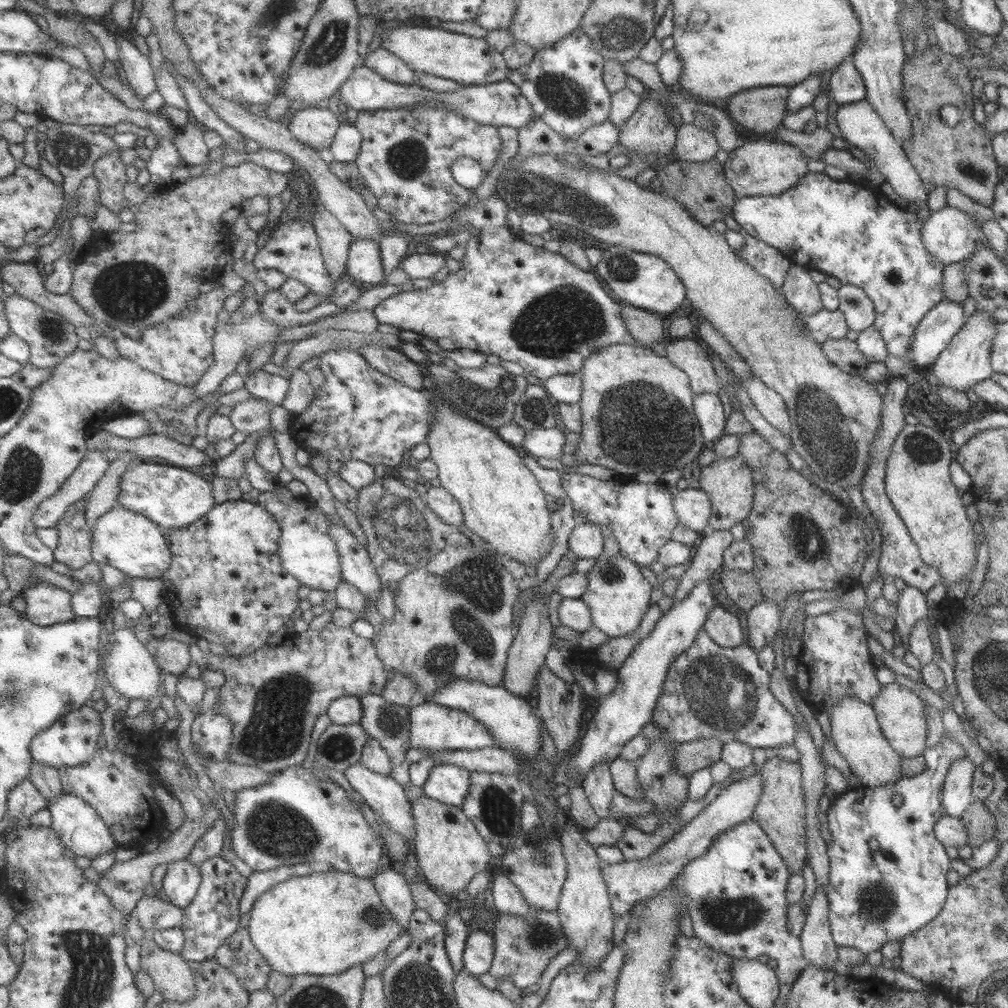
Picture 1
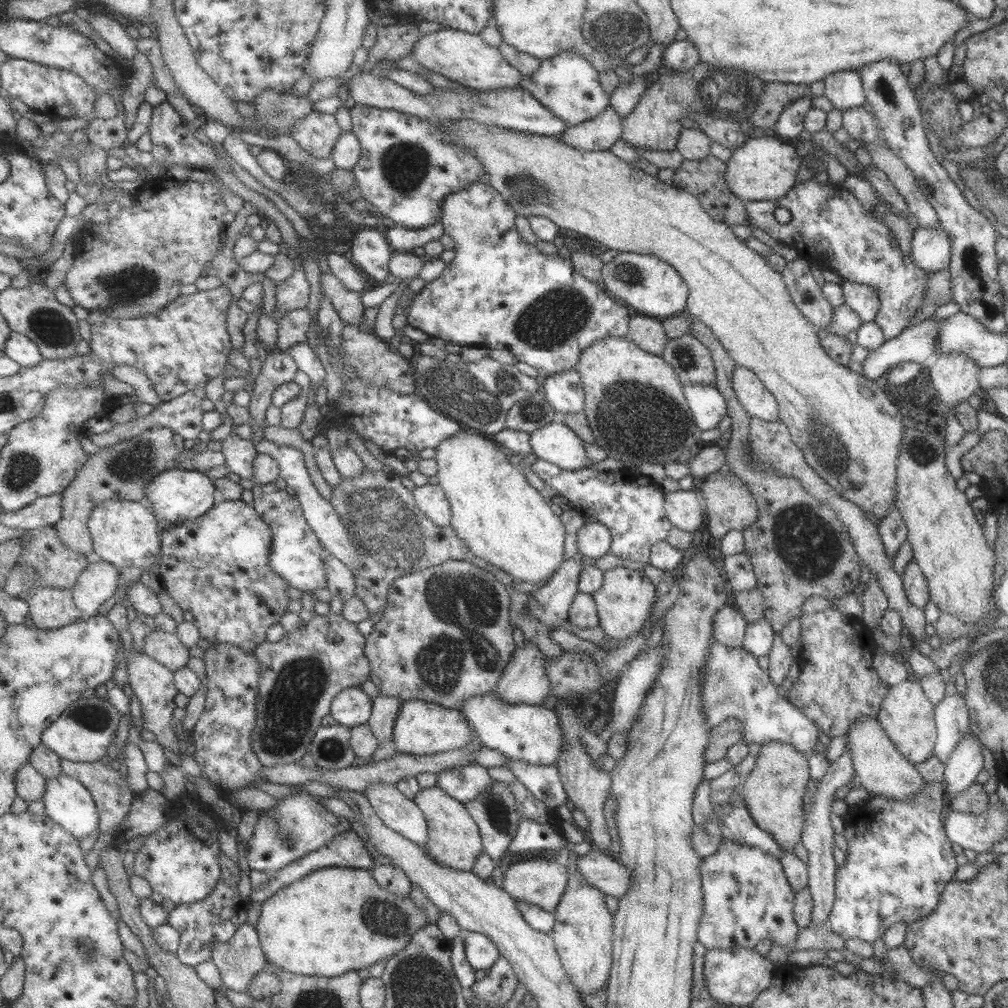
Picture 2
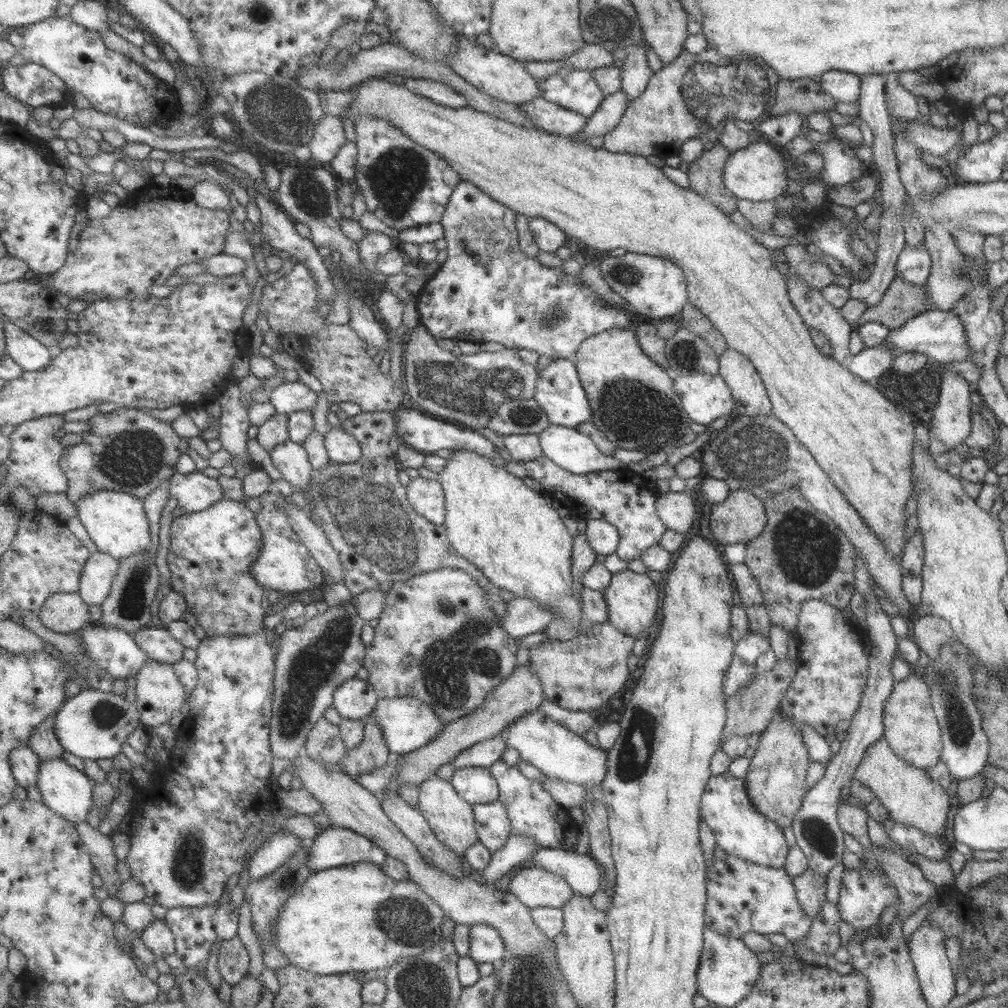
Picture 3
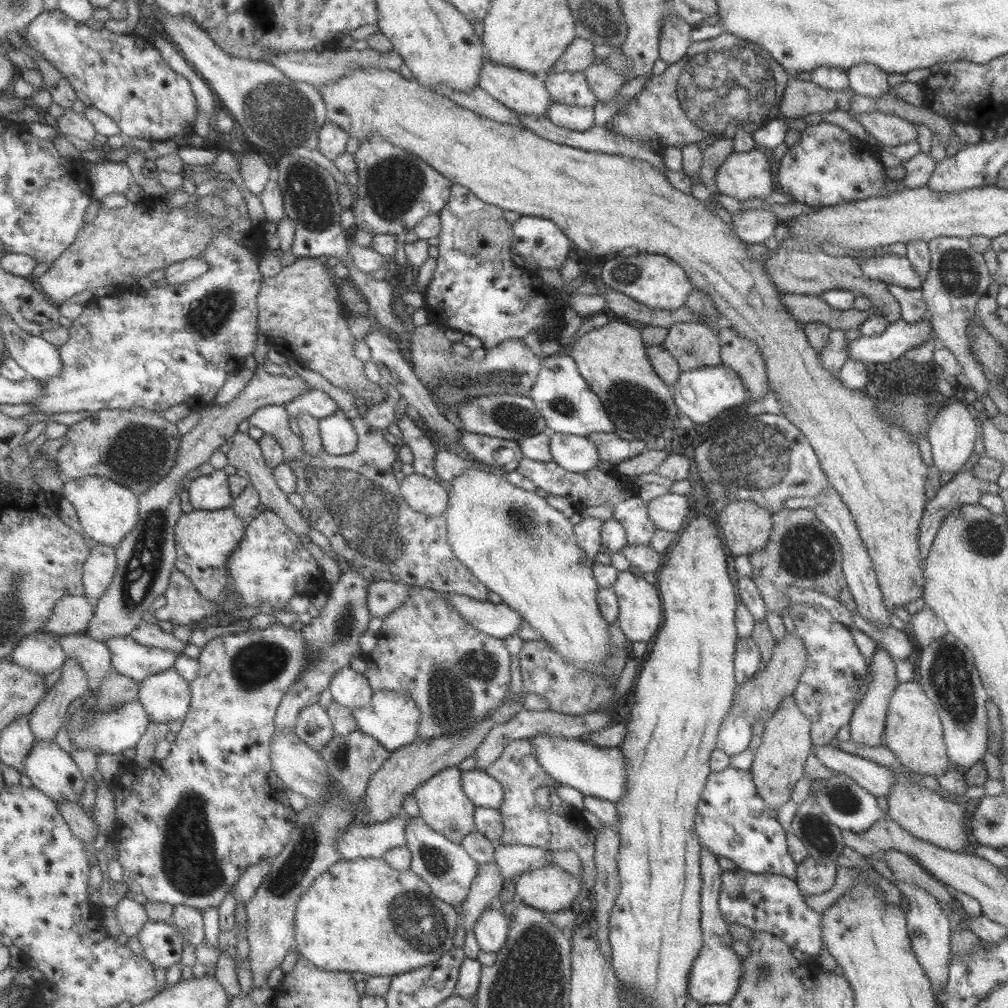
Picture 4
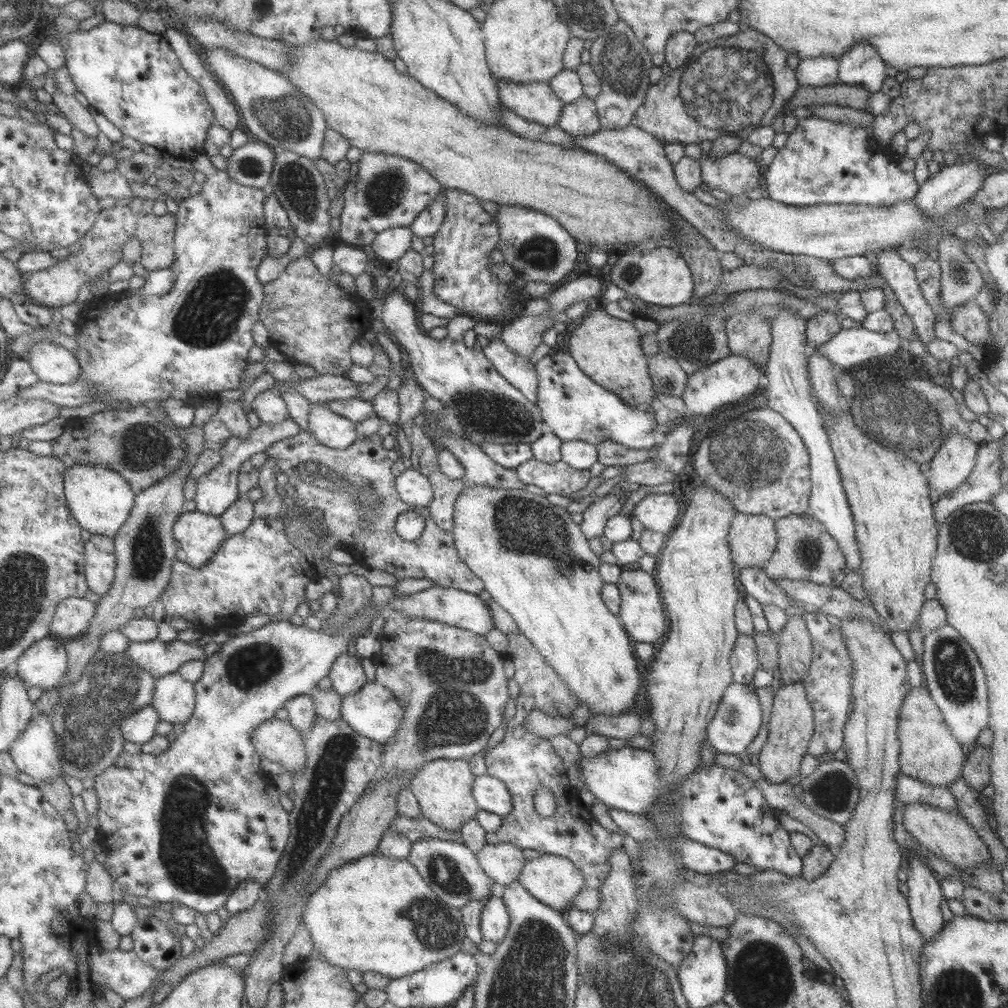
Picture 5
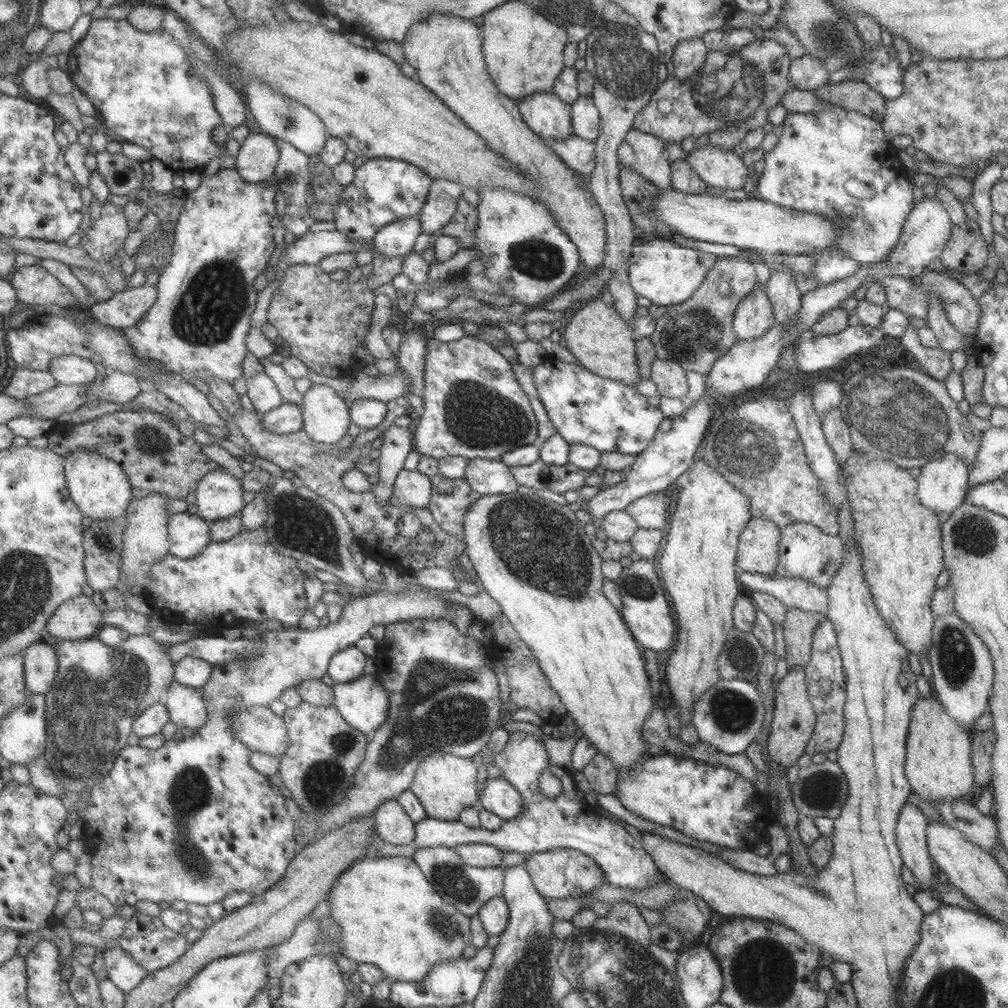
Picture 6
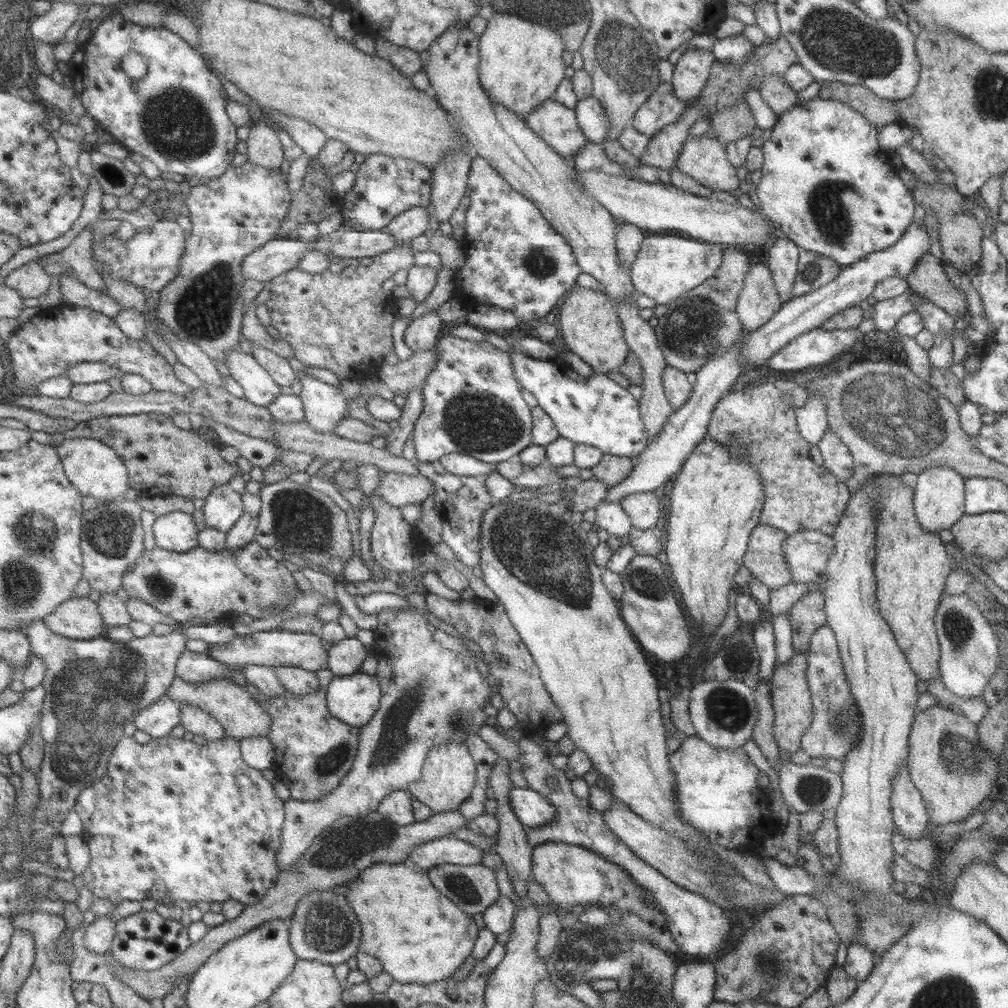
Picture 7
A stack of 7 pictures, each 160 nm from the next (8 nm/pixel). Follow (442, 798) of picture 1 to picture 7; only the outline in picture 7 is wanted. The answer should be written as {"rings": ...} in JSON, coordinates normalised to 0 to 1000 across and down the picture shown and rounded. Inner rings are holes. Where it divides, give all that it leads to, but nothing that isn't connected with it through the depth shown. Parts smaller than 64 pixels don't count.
{"rings":[[[507,779],[504,782],[505,799],[514,814],[523,820],[542,818],[547,815],[550,802],[534,786]]]}

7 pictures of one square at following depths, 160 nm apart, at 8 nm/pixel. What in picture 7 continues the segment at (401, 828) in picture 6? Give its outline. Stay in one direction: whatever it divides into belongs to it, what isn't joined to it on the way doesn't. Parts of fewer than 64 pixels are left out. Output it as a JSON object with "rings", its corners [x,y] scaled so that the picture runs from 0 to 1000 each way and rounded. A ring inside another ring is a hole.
{"rings":[[[406,784],[390,786],[380,794],[375,804],[384,816],[406,819],[414,815],[411,805],[411,792]]]}

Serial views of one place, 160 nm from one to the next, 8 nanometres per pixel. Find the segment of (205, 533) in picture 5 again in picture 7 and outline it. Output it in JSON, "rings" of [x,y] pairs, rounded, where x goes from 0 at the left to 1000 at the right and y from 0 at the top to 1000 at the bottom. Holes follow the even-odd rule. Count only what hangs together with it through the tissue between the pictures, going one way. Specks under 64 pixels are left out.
{"rings":[[[169,508],[155,514],[151,524],[160,545],[184,549],[197,543],[197,522],[189,509]]]}

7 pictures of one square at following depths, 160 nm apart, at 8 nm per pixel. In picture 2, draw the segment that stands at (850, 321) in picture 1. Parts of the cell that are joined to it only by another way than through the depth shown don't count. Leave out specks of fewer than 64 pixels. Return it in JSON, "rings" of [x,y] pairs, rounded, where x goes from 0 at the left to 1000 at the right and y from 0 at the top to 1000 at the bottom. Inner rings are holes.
{"rings":[[[836,278],[833,285],[837,301],[849,312],[852,320],[858,321],[867,318],[873,303],[867,285],[842,278]]]}

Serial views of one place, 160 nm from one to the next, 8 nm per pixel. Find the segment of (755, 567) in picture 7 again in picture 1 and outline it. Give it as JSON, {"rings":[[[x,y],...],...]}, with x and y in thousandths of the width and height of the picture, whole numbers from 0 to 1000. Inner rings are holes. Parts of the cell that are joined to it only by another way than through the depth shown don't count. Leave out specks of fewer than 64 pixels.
{"rings":[[[735,451],[705,457],[695,464],[692,479],[706,498],[705,511],[701,516],[703,524],[709,527],[722,526],[743,511],[748,492],[747,475],[744,464],[738,459]]]}

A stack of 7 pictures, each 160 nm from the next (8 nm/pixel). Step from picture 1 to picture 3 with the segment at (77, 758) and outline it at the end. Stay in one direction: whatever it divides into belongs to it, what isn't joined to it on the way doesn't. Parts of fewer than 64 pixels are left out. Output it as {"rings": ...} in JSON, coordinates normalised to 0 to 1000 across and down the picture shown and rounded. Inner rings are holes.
{"rings":[[[94,683],[82,684],[73,691],[67,692],[60,702],[55,722],[65,749],[71,748],[72,752],[80,751],[86,754],[114,752],[122,746],[126,730],[136,722],[141,722],[140,708],[134,695],[130,699],[122,689]]]}

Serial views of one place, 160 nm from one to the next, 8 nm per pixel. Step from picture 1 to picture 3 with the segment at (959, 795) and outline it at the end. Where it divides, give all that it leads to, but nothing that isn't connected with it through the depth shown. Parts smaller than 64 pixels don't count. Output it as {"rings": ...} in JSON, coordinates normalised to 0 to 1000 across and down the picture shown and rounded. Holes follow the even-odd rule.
{"rings":[[[945,631],[932,644],[928,656],[916,654],[910,666],[921,679],[925,705],[933,722],[933,753],[946,774],[961,773],[972,768],[980,749],[980,734],[962,688],[964,669],[959,658],[960,643]]]}

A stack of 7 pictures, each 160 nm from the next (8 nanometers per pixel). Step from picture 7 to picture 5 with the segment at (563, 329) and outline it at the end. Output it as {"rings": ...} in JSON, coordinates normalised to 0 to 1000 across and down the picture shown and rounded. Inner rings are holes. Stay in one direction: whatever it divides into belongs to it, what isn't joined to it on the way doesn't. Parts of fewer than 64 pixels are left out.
{"rings":[[[597,302],[593,307],[584,310],[576,316],[574,322],[566,329],[563,343],[564,351],[576,366],[576,369],[590,378],[590,381],[594,381],[604,389],[608,389],[620,401],[625,401],[626,405],[643,407],[650,395],[651,387],[643,370],[643,354],[638,351],[635,342],[634,321],[607,315],[607,313],[600,311]]]}

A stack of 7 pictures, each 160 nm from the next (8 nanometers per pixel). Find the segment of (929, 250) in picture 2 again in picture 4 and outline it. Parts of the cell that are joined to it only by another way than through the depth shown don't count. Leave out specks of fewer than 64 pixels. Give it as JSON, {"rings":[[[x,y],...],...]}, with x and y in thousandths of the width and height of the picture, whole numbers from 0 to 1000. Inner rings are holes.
{"rings":[[[880,251],[862,255],[852,262],[859,275],[873,278],[878,282],[890,282],[898,287],[912,287],[915,283],[915,276],[906,268],[900,255]]]}

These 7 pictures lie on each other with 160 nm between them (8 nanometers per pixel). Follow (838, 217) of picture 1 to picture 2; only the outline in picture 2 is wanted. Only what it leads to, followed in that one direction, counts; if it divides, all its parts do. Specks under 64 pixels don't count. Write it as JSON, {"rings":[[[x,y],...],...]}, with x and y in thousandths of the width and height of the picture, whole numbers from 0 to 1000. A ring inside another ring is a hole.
{"rings":[[[804,178],[790,182],[777,196],[739,199],[739,210],[750,226],[790,247],[793,256],[803,263],[828,269],[836,278],[867,285],[873,302],[867,319],[876,328],[877,337],[894,330],[915,303],[921,270],[915,269],[903,253],[896,254],[882,225],[834,185]],[[840,200],[844,200],[844,206],[840,206]],[[771,205],[784,210],[782,221],[774,222],[769,217],[767,208]]]}

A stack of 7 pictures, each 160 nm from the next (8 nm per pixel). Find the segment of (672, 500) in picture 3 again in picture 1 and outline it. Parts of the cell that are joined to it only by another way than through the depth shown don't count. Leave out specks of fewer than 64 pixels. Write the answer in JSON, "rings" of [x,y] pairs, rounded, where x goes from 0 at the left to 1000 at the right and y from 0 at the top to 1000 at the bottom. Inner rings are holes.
{"rings":[[[681,483],[673,486],[668,491],[668,504],[673,520],[688,528],[696,528],[705,511],[705,499],[704,494],[694,484]]]}

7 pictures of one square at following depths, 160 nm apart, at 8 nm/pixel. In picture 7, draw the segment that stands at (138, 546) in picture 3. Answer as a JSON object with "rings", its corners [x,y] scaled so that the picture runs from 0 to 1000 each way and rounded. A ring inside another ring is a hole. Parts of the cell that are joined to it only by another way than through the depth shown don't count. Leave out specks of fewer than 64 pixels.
{"rings":[[[68,434],[56,444],[62,452],[66,472],[82,492],[91,492],[98,499],[103,499],[123,494],[123,490],[128,488],[129,468],[127,462],[121,452],[118,452],[118,449],[110,444],[110,441],[102,440],[101,437],[95,435]]]}

